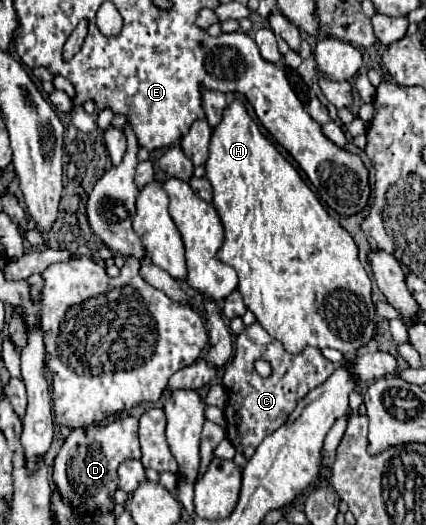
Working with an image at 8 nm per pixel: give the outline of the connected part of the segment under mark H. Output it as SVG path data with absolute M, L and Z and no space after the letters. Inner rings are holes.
M233 100L231 104L225 106L223 110L223 118L221 122L213 128L211 134L211 142L209 142L209 158L205 162L205 176L213 186L213 206L223 222L225 228L225 240L223 246L217 252L217 258L229 266L235 268L237 276L239 276L239 286L237 290L243 296L245 306L255 314L255 318L261 322L261 326L273 336L277 338L283 348L291 354L299 354L305 346L317 346L317 348L337 348L345 354L345 358L349 354L353 354L353 350L357 350L357 346L367 346L373 340L373 330L375 330L375 306L371 302L371 280L365 272L365 268L359 262L359 250L355 240L351 238L351 234L341 228L341 224L337 220L333 220L327 210L323 208L323 204L319 202L319 198L311 192L311 188L305 184L305 180L301 178L301 174L291 166L291 162L287 158L281 156L281 152L261 134L259 126L253 122L253 118L249 116L245 104L241 100Z

